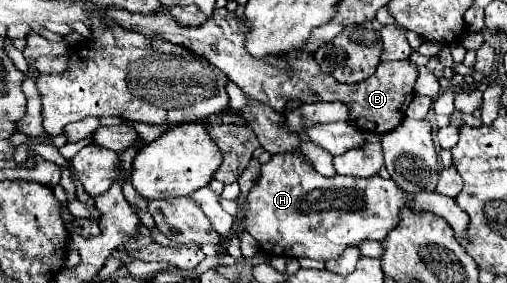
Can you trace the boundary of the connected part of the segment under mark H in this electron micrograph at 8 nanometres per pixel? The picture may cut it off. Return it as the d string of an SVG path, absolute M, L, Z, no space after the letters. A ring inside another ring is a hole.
M276 154L270 162L262 164L262 174L248 194L248 204L246 232L256 238L268 256L292 254L294 258L314 258L320 262L338 258L348 246L356 246L362 240L382 242L400 220L398 210L404 204L446 218L456 236L464 236L468 228L468 214L460 212L456 198L438 192L408 194L400 190L394 180L380 176L354 178L336 174L334 178L326 178L300 154Z

